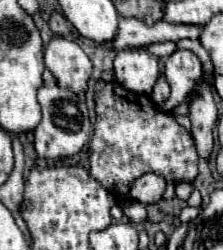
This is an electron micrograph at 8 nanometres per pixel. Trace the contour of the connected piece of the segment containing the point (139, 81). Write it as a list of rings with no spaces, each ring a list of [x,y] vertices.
[[[123,49],[113,59],[115,81],[133,93],[151,93],[159,77],[159,61],[145,49]]]

